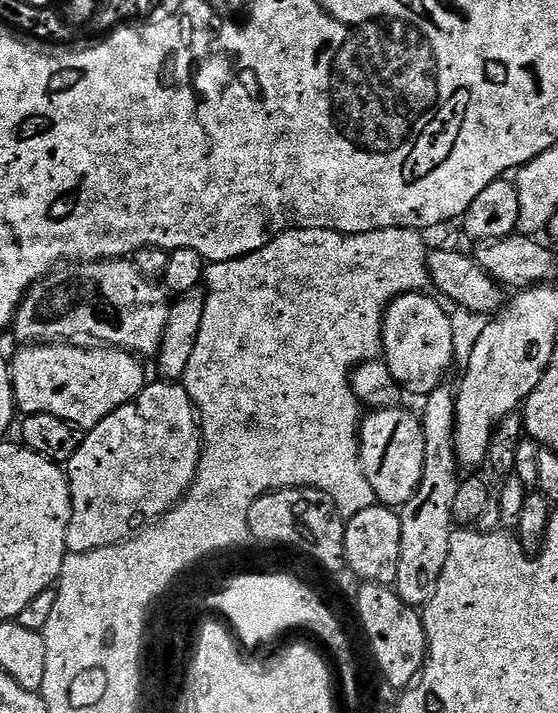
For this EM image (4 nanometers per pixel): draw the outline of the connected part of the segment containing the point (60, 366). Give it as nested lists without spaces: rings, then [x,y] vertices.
[[[61,342],[58,344],[30,344],[17,347],[16,357],[11,357],[12,389],[16,395],[16,406],[21,413],[50,414],[54,418],[62,418],[77,430],[91,430],[98,426],[114,410],[129,404],[146,386],[144,368],[133,353],[122,348],[111,346],[92,346],[96,348],[79,348],[76,342]]]

